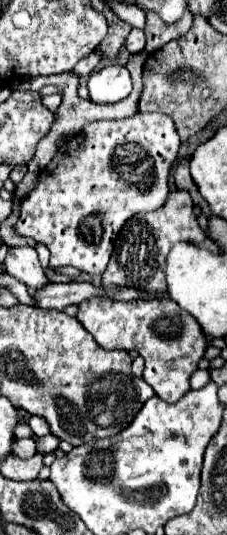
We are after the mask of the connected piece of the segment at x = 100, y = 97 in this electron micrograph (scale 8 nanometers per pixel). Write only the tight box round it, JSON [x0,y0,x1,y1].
[88,64,132,102]

